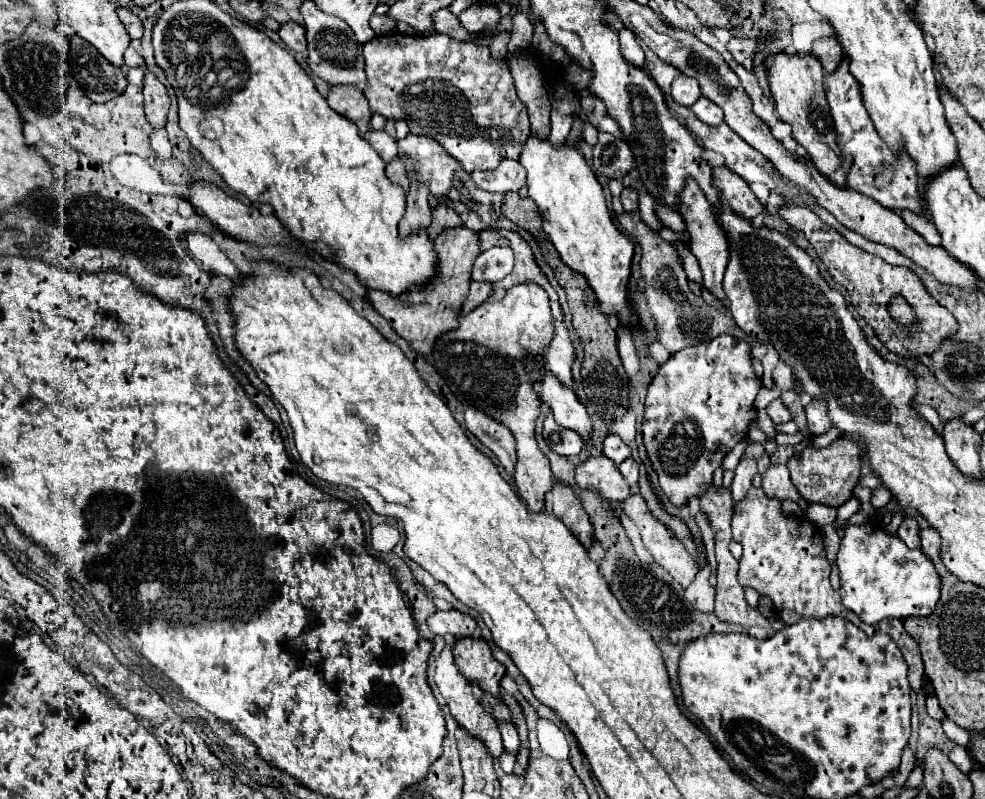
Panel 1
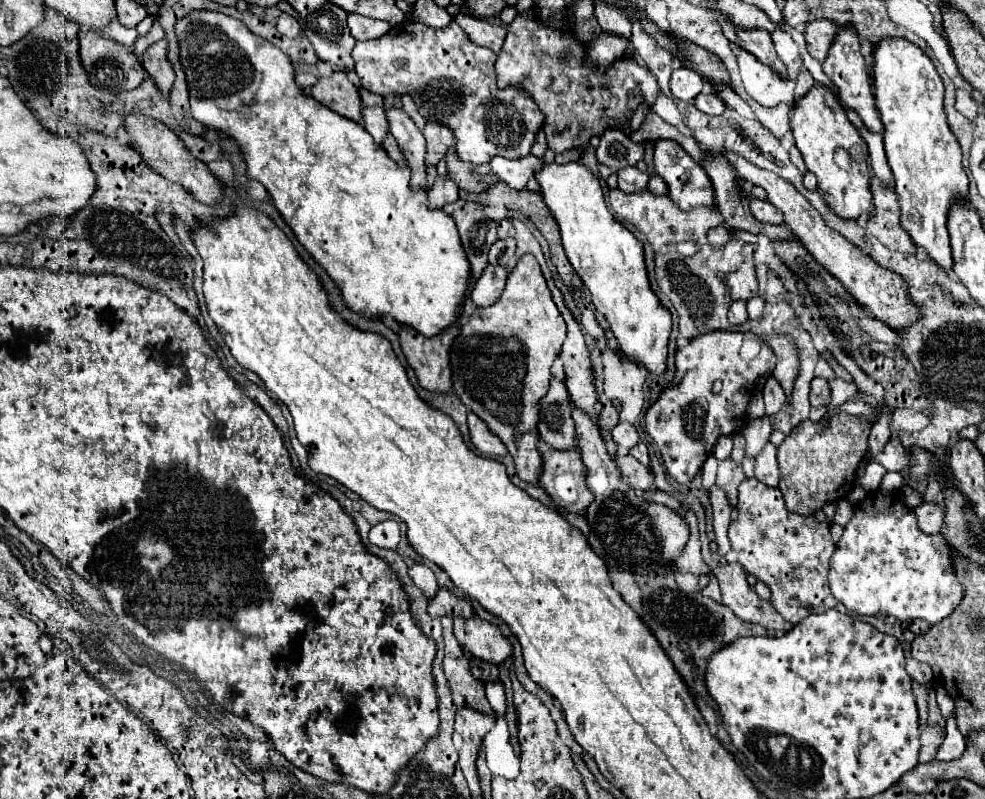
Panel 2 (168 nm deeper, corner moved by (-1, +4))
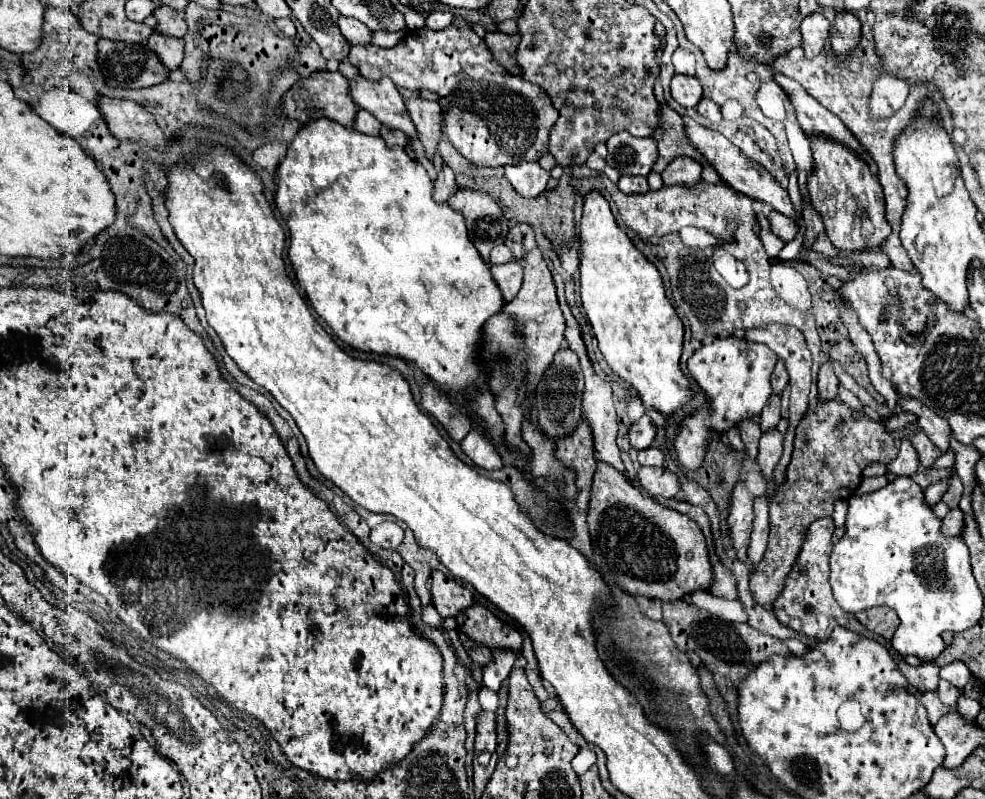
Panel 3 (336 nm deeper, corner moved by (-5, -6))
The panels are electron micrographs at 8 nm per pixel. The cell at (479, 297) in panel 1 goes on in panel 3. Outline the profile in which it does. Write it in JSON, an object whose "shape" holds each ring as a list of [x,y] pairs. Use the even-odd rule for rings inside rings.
{"shape":[[[511,260],[507,264],[499,264],[499,266],[491,266],[493,278],[499,284],[505,302],[511,302],[513,296],[519,292],[521,282],[523,282],[523,266],[517,260]]]}

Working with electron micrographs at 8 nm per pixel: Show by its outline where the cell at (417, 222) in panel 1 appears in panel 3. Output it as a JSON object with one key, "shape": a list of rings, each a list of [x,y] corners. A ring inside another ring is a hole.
{"shape":[[[357,76],[349,86],[349,94],[359,108],[369,110],[379,122],[387,126],[395,126],[405,132],[407,138],[417,138],[413,130],[413,122],[409,122],[409,114],[405,110],[403,98],[397,86],[389,78],[381,78],[379,82],[371,82],[363,76]]]}

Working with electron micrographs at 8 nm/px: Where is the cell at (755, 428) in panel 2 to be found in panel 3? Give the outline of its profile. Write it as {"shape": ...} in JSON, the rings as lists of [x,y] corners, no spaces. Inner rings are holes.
{"shape":[[[771,394],[769,396],[769,402],[763,406],[763,410],[761,410],[761,422],[759,422],[759,426],[761,426],[761,432],[765,432],[765,430],[771,430],[771,428],[775,428],[777,426],[777,422],[779,422],[779,418],[781,418],[781,412],[779,412],[779,404],[781,404],[781,394]]]}

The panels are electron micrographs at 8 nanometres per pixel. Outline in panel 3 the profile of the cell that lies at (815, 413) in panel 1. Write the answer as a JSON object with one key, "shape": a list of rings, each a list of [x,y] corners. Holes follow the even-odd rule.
{"shape":[[[823,362],[819,368],[819,400],[833,400],[837,396],[839,380],[831,368],[831,362]]]}

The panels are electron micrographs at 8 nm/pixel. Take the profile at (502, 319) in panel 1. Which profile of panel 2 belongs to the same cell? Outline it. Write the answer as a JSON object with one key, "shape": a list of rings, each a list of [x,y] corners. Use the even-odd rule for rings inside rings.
{"shape":[[[523,256],[509,272],[501,298],[487,308],[477,308],[451,344],[453,390],[503,440],[515,460],[517,476],[529,484],[539,484],[543,474],[543,458],[537,450],[541,440],[537,430],[539,400],[547,394],[551,364],[561,352],[565,330],[565,320],[551,298],[537,260]]]}

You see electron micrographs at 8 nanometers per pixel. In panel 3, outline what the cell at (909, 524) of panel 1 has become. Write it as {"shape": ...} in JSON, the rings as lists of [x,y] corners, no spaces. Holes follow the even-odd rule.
{"shape":[[[953,508],[953,510],[949,510],[949,514],[943,518],[943,534],[945,536],[959,536],[961,532],[963,532],[963,526],[965,526],[965,522],[963,522],[963,512],[959,510],[959,508]]]}

